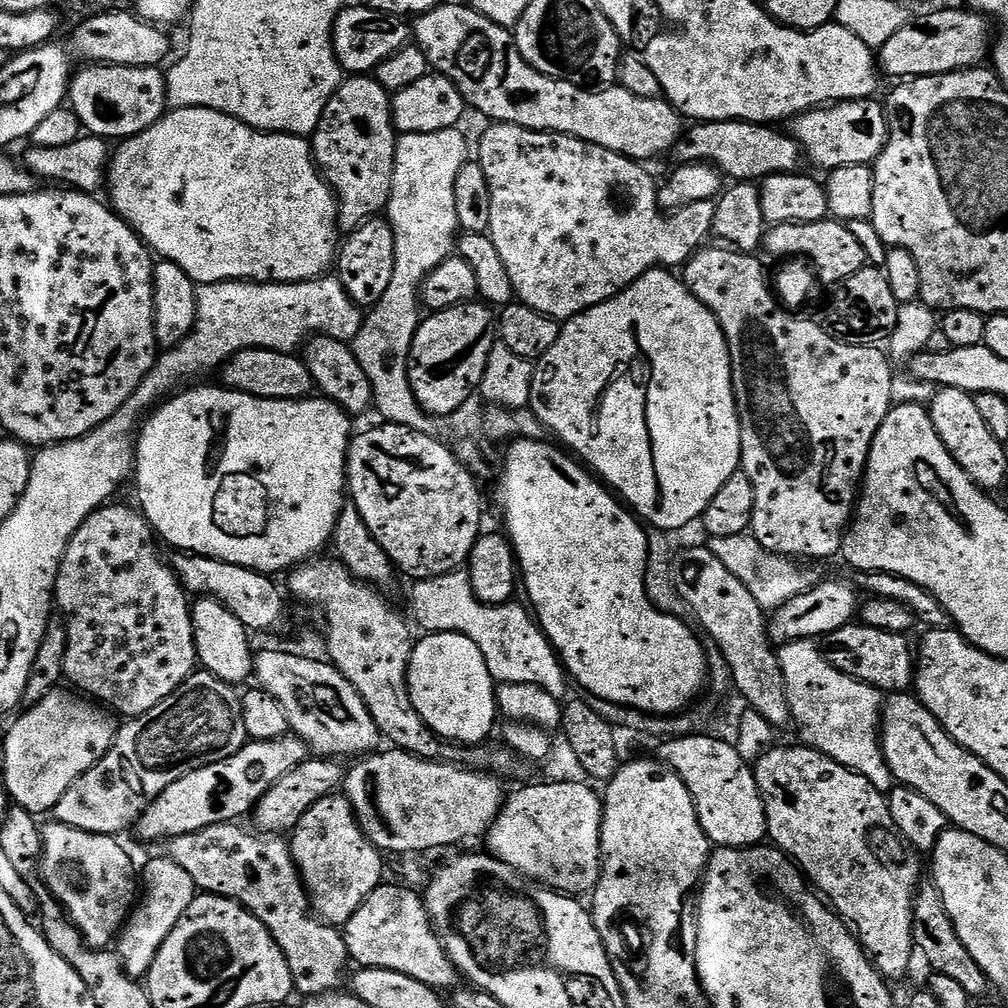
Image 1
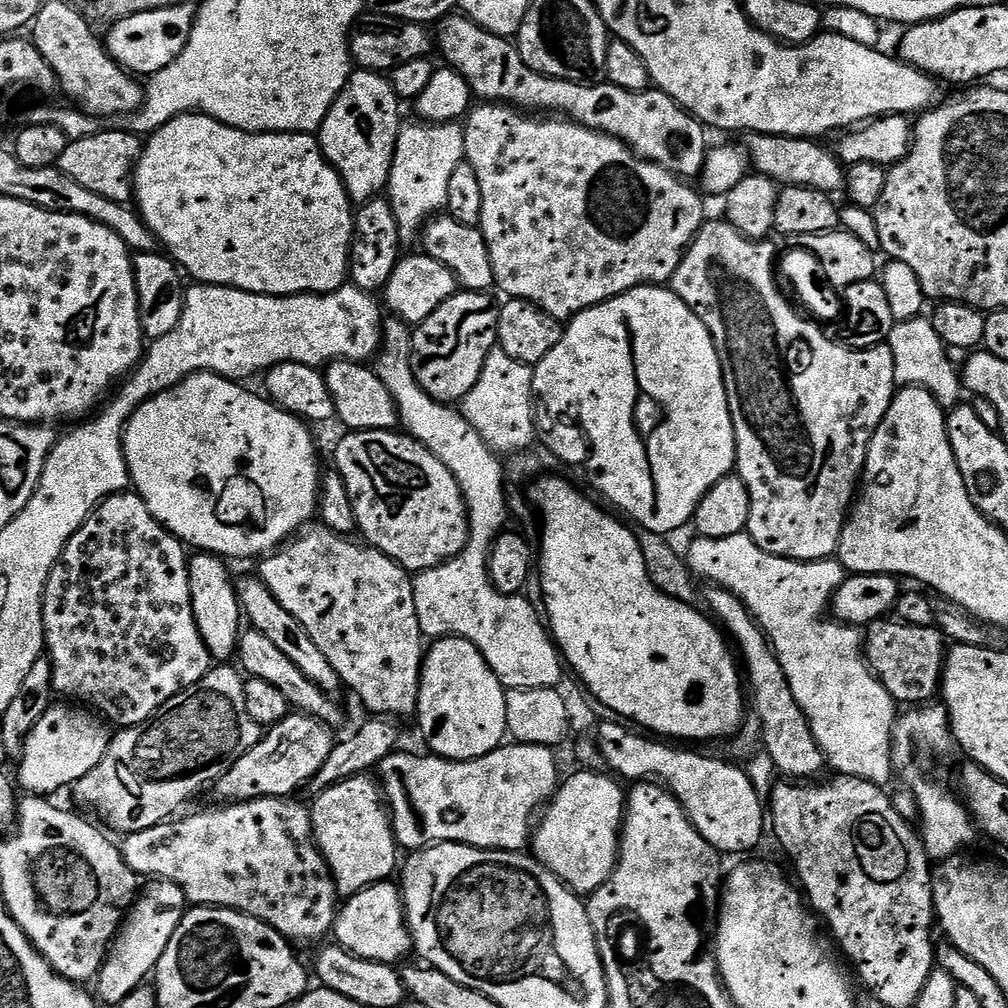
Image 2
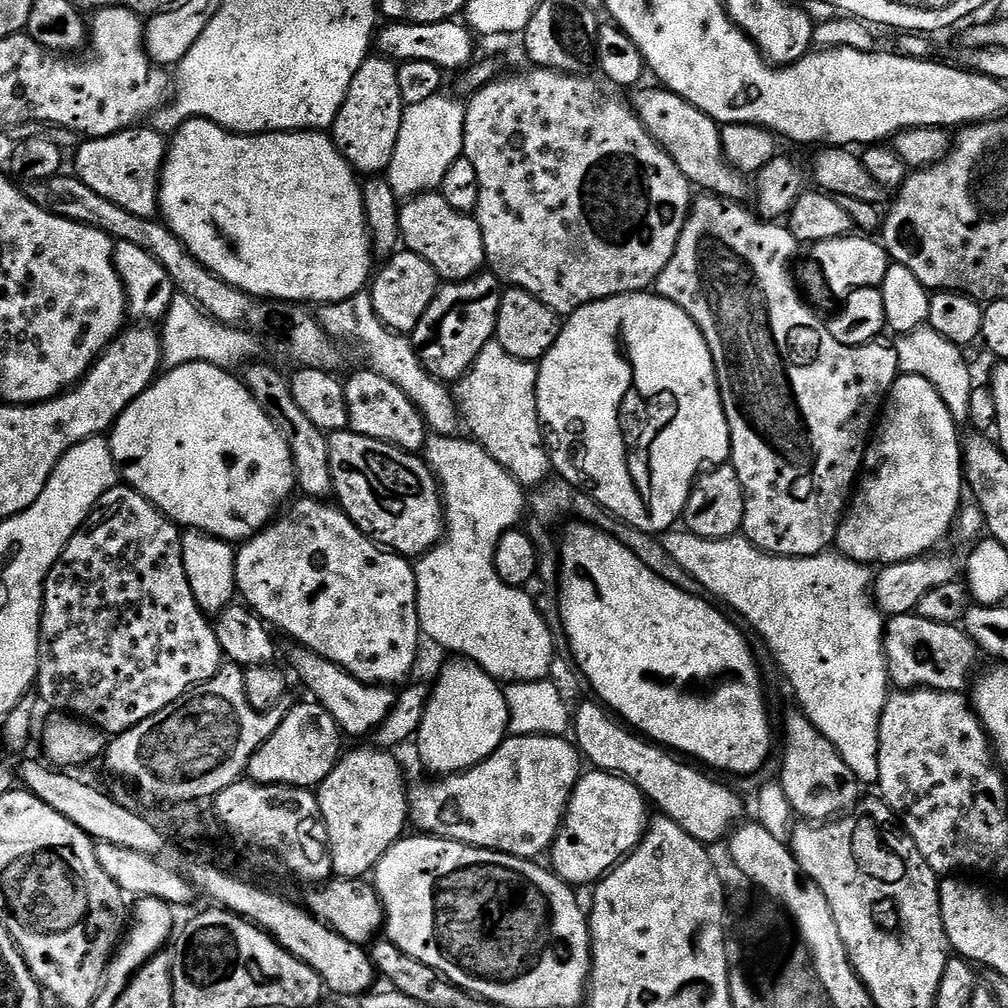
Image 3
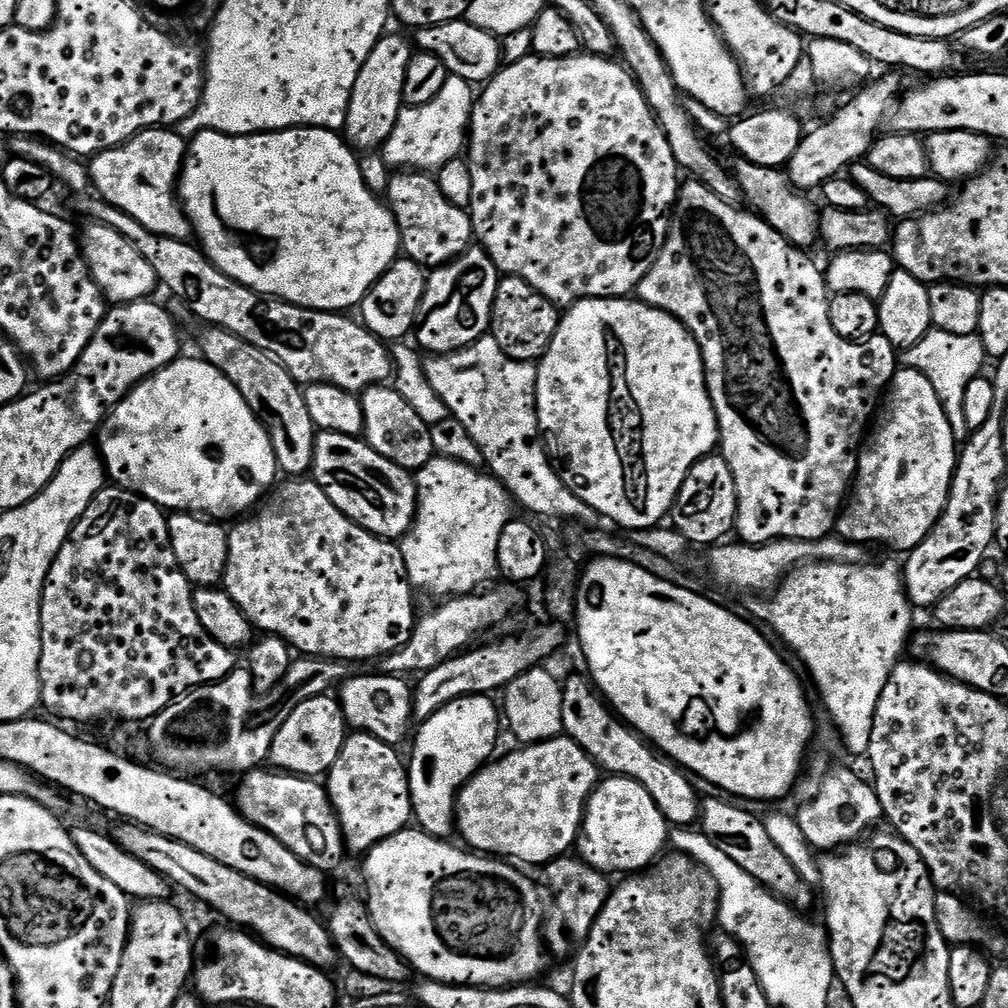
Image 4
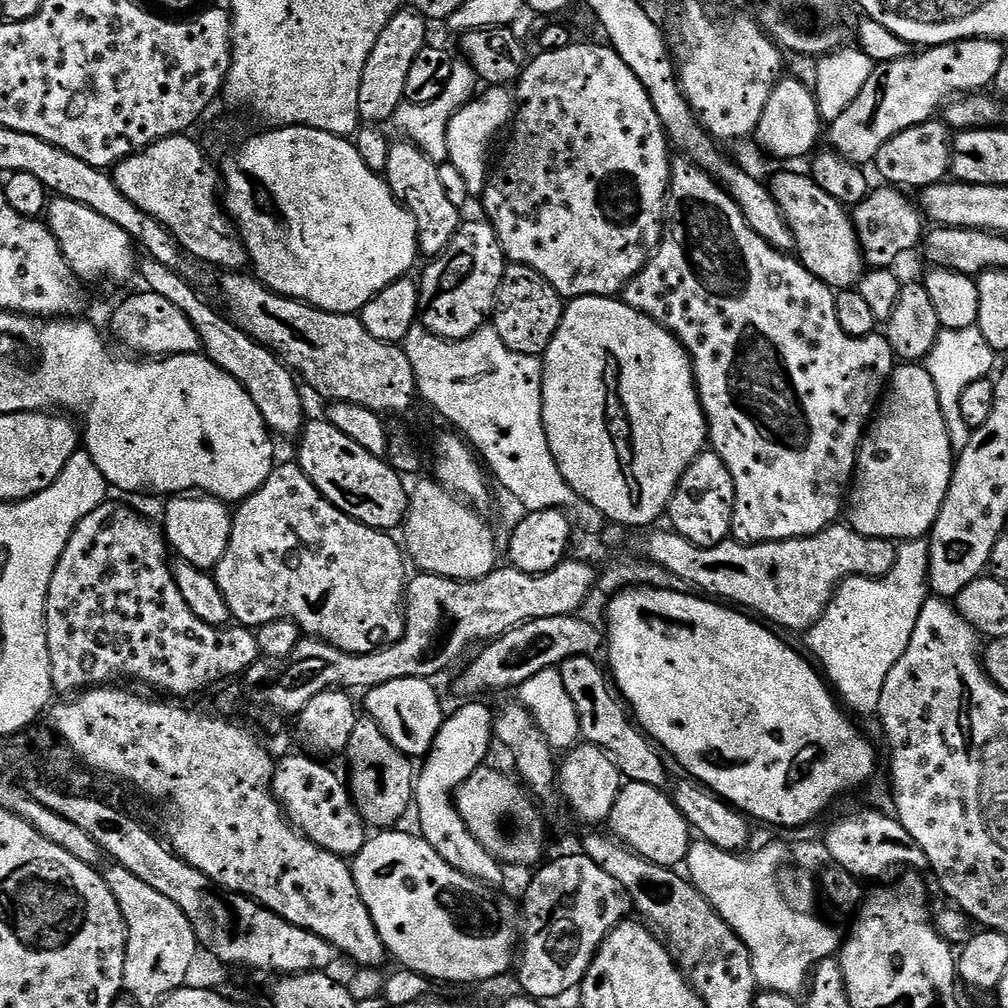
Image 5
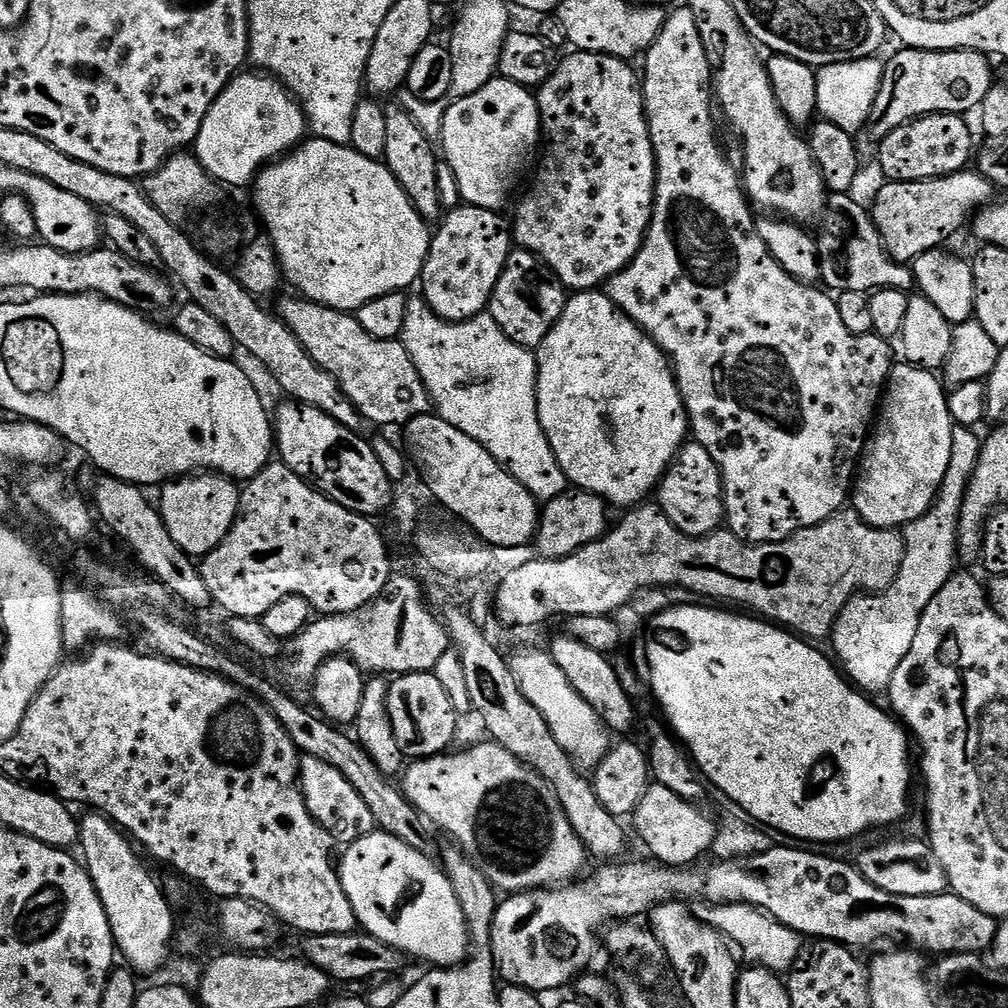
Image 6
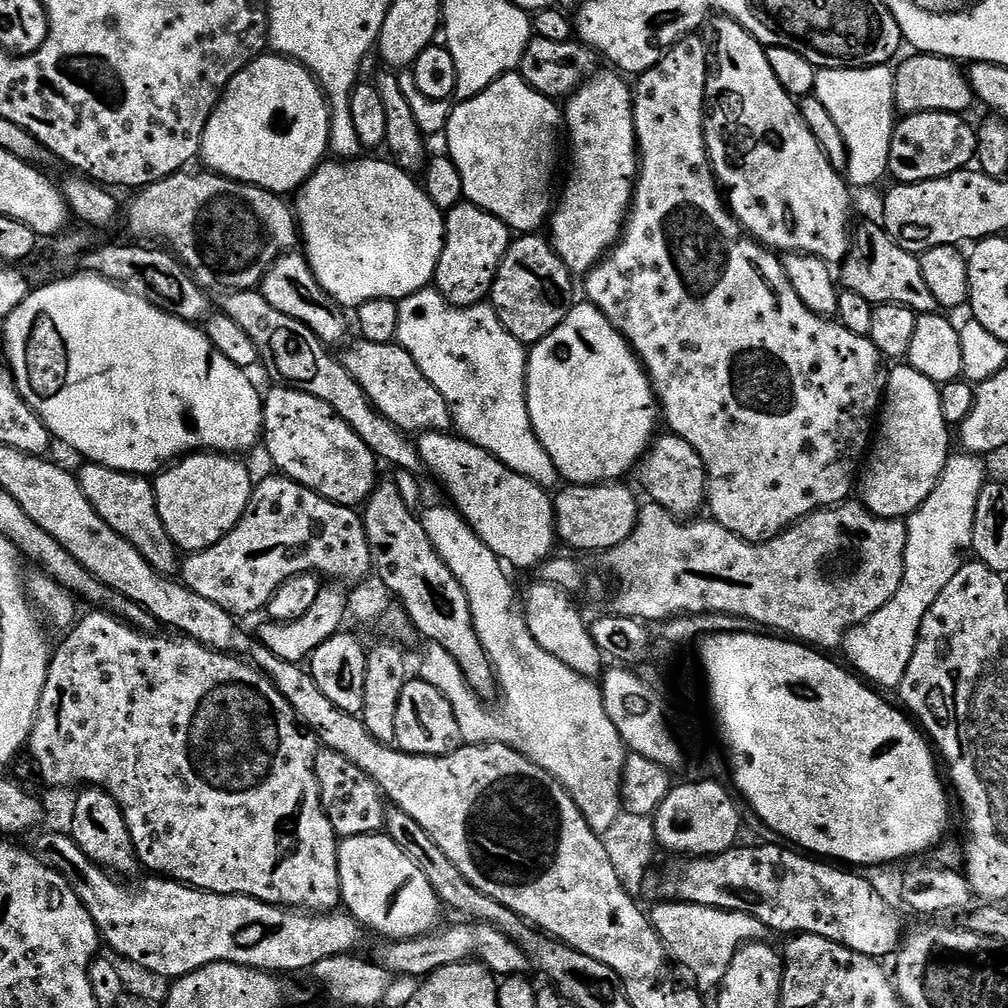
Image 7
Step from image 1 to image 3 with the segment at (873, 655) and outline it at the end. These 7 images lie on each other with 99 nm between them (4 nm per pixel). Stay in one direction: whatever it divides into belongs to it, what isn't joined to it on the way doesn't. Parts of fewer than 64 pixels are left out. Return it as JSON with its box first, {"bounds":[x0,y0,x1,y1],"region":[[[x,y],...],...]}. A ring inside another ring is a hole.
{"bounds":[884,612,977,693],"region":[[[910,612],[893,616],[884,625],[884,657],[888,663],[888,678],[897,689],[928,688],[931,692],[963,693],[977,671],[976,656],[976,644],[964,633],[963,627],[930,622],[930,618]]]}

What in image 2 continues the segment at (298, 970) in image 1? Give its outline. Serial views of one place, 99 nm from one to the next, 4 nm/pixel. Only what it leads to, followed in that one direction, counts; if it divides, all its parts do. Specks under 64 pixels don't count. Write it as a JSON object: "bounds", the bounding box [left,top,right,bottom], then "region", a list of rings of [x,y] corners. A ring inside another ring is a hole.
{"bounds":[122,796,338,946],"region":[[[267,796],[266,798],[258,798],[257,800],[242,800],[239,802],[228,802],[223,806],[216,806],[220,808],[208,808],[205,812],[196,812],[193,816],[181,815],[179,818],[169,819],[167,822],[162,824],[155,824],[150,826],[146,830],[141,832],[130,832],[123,837],[124,844],[122,843],[122,853],[124,855],[124,861],[128,864],[128,869],[136,873],[137,877],[140,878],[159,878],[161,880],[169,880],[178,885],[178,887],[183,890],[185,901],[192,906],[211,906],[214,908],[232,908],[236,912],[244,912],[248,916],[253,916],[258,918],[263,924],[270,925],[274,930],[278,930],[278,934],[282,934],[284,939],[291,942],[293,945],[299,946],[299,944],[316,944],[319,945],[321,942],[319,940],[324,940],[333,935],[334,929],[336,927],[336,914],[338,911],[338,893],[336,891],[336,881],[332,879],[332,872],[328,869],[328,864],[325,863],[323,856],[320,855],[320,847],[316,844],[316,837],[312,835],[312,814],[307,807],[304,808],[302,805],[296,801],[296,798],[285,798],[283,796]]]}

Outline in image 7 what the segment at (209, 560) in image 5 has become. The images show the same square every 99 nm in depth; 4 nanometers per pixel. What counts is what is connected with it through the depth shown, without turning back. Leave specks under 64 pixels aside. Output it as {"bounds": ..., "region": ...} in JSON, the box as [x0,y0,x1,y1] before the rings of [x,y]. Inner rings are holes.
{"bounds":[155,450,254,554],"region":[[[201,450],[177,459],[155,477],[158,514],[162,514],[162,522],[177,548],[188,554],[200,552],[204,548],[214,546],[223,536],[230,534],[230,530],[234,530],[250,502],[254,487],[254,479],[252,480],[247,466],[240,460],[243,459],[232,454]]]}

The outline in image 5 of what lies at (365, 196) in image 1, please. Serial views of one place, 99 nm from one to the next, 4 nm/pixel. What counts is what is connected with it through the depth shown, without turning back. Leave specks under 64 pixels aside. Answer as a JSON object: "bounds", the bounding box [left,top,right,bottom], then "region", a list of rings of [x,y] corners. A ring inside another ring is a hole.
{"bounds":[358,10,429,126],"region":[[[401,10],[386,22],[386,30],[378,34],[378,42],[374,42],[374,50],[366,58],[366,70],[362,70],[362,86],[358,90],[358,111],[361,121],[372,126],[380,126],[391,121],[401,103],[405,101],[406,77],[410,74],[410,66],[414,66],[414,58],[429,43],[429,21],[415,10]]]}

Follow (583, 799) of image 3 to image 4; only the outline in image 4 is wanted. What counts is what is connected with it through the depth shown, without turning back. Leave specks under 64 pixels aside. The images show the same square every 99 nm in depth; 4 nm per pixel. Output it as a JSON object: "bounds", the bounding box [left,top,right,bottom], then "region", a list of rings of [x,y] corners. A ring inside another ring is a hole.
{"bounds":[574,775,670,874],"region":[[[609,775],[601,779],[588,799],[574,848],[579,859],[598,872],[639,874],[651,868],[669,844],[670,825],[654,798],[650,798],[638,782],[625,776]]]}

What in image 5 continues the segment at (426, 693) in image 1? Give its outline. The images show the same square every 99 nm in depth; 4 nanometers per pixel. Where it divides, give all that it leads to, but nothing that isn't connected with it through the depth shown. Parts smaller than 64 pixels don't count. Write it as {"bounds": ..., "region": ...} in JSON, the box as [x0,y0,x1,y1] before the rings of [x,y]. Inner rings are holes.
{"bounds":[414,702,506,882],"region":[[[464,702],[456,713],[449,715],[438,730],[438,738],[432,751],[423,757],[424,769],[419,769],[414,780],[414,816],[420,819],[419,835],[454,870],[472,876],[476,880],[496,882],[506,871],[466,826],[462,814],[456,808],[454,794],[481,768],[488,756],[488,747],[494,744],[494,712],[484,702]]]}

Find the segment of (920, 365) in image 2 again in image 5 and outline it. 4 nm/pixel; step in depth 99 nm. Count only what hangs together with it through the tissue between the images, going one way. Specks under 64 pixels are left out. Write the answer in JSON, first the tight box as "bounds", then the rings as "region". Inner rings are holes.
{"bounds":[922,327,994,449],"region":[[[975,327],[966,330],[941,330],[934,346],[922,361],[922,367],[930,374],[930,382],[934,382],[934,390],[938,390],[938,406],[948,427],[948,437],[953,449],[964,448],[972,437],[972,429],[966,426],[966,421],[960,413],[962,390],[966,390],[970,382],[978,382],[993,375],[992,359],[994,353],[990,342],[986,342],[986,338],[982,338],[982,330]]]}

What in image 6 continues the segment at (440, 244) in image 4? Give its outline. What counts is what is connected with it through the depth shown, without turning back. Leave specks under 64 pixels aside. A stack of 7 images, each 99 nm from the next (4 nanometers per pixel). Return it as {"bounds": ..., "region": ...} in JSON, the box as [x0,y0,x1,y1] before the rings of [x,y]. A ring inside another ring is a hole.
{"bounds":[382,106,442,222],"region":[[[400,106],[389,107],[386,111],[386,150],[382,160],[406,190],[420,217],[426,222],[439,221],[442,216],[442,205],[438,194],[437,149],[433,141],[419,128],[418,122]]]}

